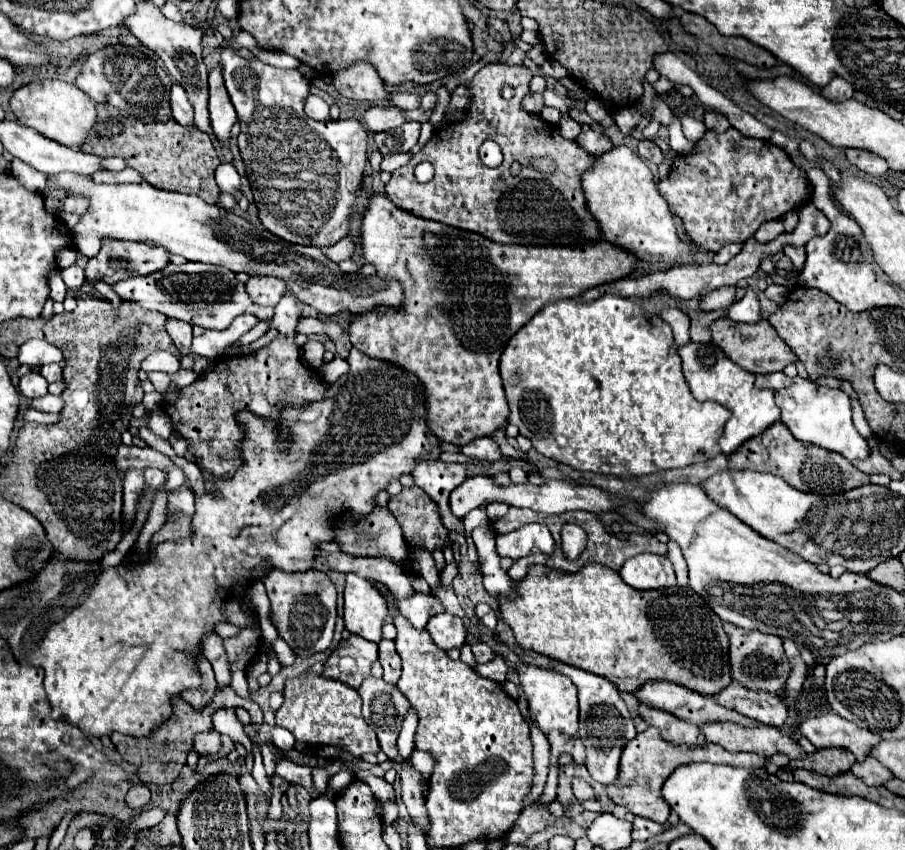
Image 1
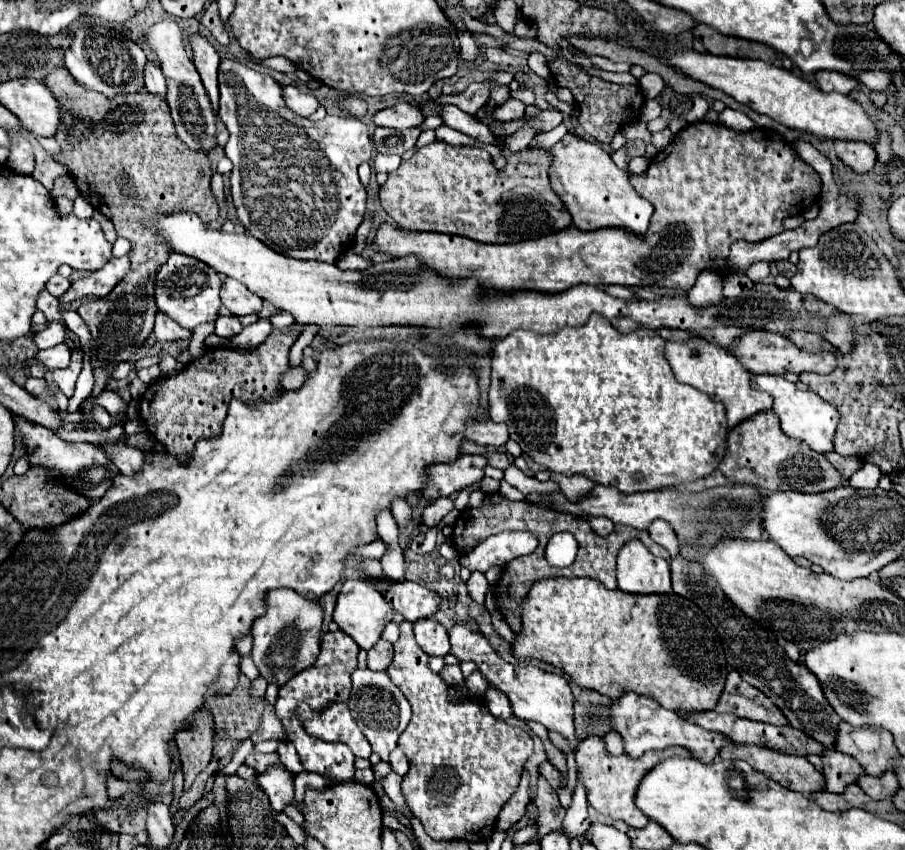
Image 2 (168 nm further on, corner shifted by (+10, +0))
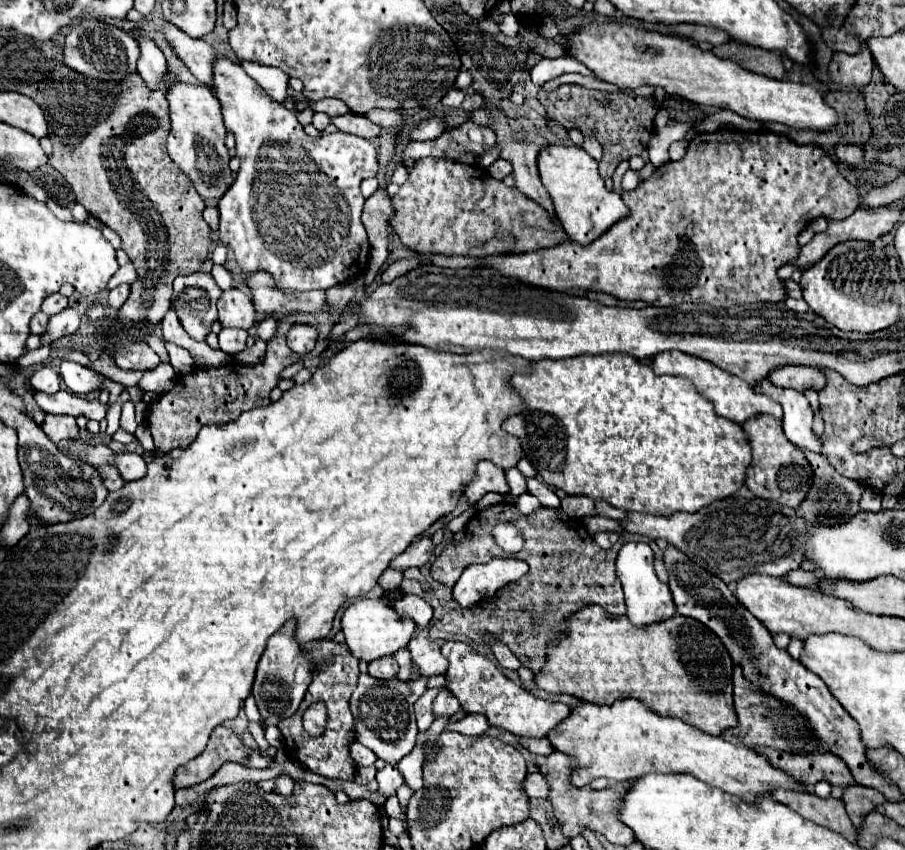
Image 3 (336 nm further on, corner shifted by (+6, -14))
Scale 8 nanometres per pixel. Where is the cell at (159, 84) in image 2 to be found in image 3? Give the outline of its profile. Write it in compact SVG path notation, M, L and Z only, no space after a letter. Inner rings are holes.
M137 36L137 40L139 40L139 48L141 48L141 56L139 56L139 62L137 62L139 76L143 78L147 88L157 90L165 82L165 74L167 74L165 56L153 44L153 40L149 40L145 36Z

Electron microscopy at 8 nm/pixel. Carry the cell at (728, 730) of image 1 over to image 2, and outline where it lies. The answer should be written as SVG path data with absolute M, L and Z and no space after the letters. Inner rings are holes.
M727 744L721 750L723 760L745 760L751 764L757 772L765 774L767 778L779 782L781 786L801 792L807 798L815 792L823 792L823 774L815 770L815 766L803 758L803 756L789 756L783 752L767 750L767 748L757 748L749 744Z

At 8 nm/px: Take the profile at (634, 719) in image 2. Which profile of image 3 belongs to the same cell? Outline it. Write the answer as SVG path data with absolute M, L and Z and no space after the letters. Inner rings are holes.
M635 698L617 700L611 706L597 706L579 702L573 714L547 734L553 748L575 758L577 770L573 784L585 786L595 778L635 780L651 772L693 774L709 786L721 788L729 794L741 796L747 802L757 802L765 792L775 788L803 790L799 782L785 772L773 768L763 756L745 746L733 746L721 736L711 736L677 718L661 718Z

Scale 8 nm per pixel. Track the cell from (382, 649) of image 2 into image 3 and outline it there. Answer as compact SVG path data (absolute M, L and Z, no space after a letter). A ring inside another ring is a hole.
M383 656L383 658L374 660L369 664L369 674L373 678L379 678L379 680L397 678L397 672L399 672L399 666L397 666L397 662L395 662L393 656Z

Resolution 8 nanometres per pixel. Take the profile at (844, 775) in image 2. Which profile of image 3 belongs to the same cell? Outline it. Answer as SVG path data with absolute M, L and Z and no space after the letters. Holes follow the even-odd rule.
M851 784L851 786L843 788L843 802L845 802L845 808L847 808L847 814L849 814L851 822L859 828L861 816L869 814L877 804L883 804L885 796L875 788L867 788L867 786L861 786L861 784L855 784L855 786Z

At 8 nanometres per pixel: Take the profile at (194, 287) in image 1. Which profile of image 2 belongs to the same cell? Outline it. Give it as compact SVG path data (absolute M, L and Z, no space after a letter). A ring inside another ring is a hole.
M173 252L169 256L169 260L157 272L155 302L163 314L173 318L183 328L193 330L195 326L199 326L203 322L217 320L217 310L221 306L219 290L221 290L221 278L211 266L207 266L191 256L183 256L183 254Z

